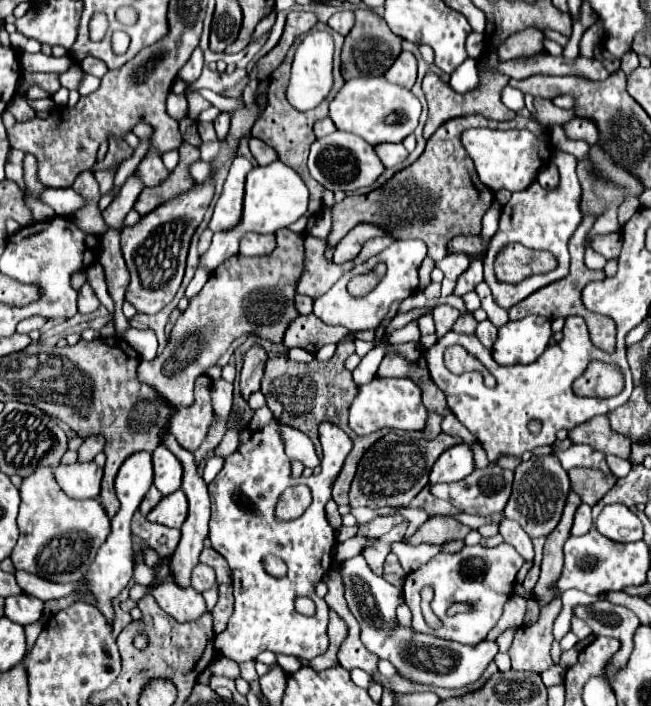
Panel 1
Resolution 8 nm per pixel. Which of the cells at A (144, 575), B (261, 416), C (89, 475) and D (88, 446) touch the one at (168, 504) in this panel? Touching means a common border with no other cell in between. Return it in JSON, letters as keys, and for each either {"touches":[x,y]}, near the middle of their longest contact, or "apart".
{"A":"apart","B":"apart","C":"apart","D":"apart"}

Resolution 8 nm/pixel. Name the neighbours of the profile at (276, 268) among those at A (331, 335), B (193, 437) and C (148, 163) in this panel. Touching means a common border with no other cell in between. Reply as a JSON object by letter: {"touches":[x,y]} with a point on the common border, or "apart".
{"A":{"touches":[288,327]},"B":{"touches":[193,395]},"C":"apart"}

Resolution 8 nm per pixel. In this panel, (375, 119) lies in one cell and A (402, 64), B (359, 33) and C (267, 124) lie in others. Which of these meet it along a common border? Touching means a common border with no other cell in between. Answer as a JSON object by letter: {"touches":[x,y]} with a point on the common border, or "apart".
{"A":{"touches":[396,83]},"B":{"touches":[364,75]},"C":{"touches":[332,99]}}

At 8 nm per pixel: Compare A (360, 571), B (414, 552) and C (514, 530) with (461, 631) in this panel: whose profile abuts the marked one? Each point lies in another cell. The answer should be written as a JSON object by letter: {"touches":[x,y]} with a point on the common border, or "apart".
{"A":{"touches":[446,638]},"B":{"touches":[423,563]},"C":{"touches":[516,550]}}

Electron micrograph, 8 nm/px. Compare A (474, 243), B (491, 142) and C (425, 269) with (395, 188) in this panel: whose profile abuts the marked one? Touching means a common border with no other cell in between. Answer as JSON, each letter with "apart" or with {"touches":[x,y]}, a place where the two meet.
{"A":{"touches":[459,235]},"B":{"touches":[490,129]},"C":{"touches":[431,258]}}

